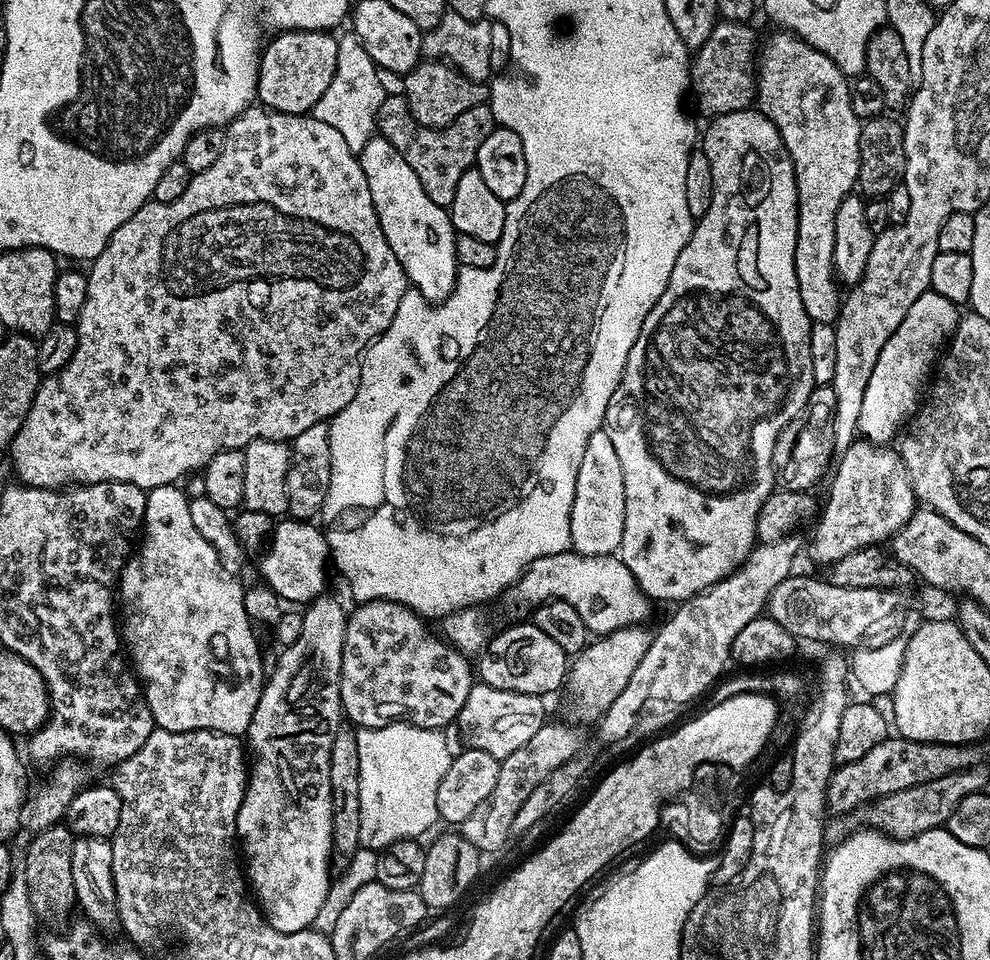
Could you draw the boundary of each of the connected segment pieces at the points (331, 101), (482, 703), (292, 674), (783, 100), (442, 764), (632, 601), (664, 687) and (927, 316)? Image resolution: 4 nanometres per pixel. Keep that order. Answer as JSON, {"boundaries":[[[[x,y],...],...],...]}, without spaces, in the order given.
{"boundaries":[[[[346,32],[346,35],[338,38],[338,42],[338,65],[334,78],[315,104],[312,114],[338,130],[346,144],[353,151],[359,152],[375,135],[378,109],[387,95],[378,79],[378,67],[355,33]]],[[[483,682],[473,683],[470,694],[466,694],[466,706],[456,715],[455,727],[460,727],[460,736],[467,747],[486,750],[496,760],[504,760],[518,750],[546,723],[544,703],[534,694],[518,694],[514,690],[498,690]]],[[[331,594],[318,597],[303,609],[298,642],[283,649],[276,665],[273,668],[271,665],[262,698],[258,698],[254,718],[250,718],[246,733],[250,771],[236,819],[236,839],[255,903],[268,925],[286,934],[312,928],[328,900],[328,864],[330,868],[333,859],[330,750],[335,732],[342,727],[340,675],[348,617],[346,608],[344,612],[343,606]]],[[[776,30],[776,33],[765,44],[763,41],[759,45],[758,67],[755,77],[754,100],[758,105],[758,111],[766,118],[770,118],[770,122],[778,130],[778,134],[782,138],[782,142],[792,159],[794,174],[796,175],[796,185],[798,186],[798,242],[794,246],[794,274],[798,274],[798,294],[802,294],[802,306],[806,310],[808,319],[813,324],[835,324],[836,319],[840,316],[842,288],[836,279],[836,271],[834,270],[834,222],[838,215],[838,206],[842,206],[844,199],[857,187],[858,170],[860,169],[860,129],[862,121],[860,117],[854,114],[854,110],[852,109],[850,94],[848,93],[850,80],[831,58],[826,54],[822,54],[822,50],[810,46],[805,40],[800,39],[800,37],[787,30]]],[[[389,726],[386,728],[361,728],[356,732],[356,745],[358,746],[358,802],[362,810],[362,826],[360,827],[360,848],[376,848],[383,850],[392,844],[397,844],[400,840],[416,840],[431,826],[437,823],[438,806],[436,805],[436,795],[438,794],[438,782],[442,782],[442,774],[450,766],[454,752],[448,749],[448,740],[444,737],[443,731],[434,728],[413,728],[411,726]]],[[[571,550],[559,552],[538,558],[523,569],[515,580],[516,585],[508,592],[508,600],[514,607],[534,610],[548,600],[570,602],[592,634],[643,625],[644,619],[654,608],[653,601],[636,585],[630,570],[615,555],[580,556]]],[[[791,534],[768,544],[757,543],[747,560],[732,575],[718,581],[704,592],[699,592],[697,596],[683,601],[677,607],[680,609],[660,629],[655,629],[650,650],[646,650],[642,662],[638,662],[630,682],[626,682],[626,690],[622,690],[622,694],[618,694],[614,702],[610,702],[610,710],[606,710],[604,717],[598,721],[602,743],[632,744],[635,740],[643,741],[645,738],[655,737],[669,726],[675,725],[685,715],[684,707],[694,703],[723,674],[724,667],[730,664],[734,638],[744,629],[746,622],[754,622],[754,618],[767,609],[774,586],[778,586],[778,582],[782,582],[787,576],[793,575],[795,568],[792,567],[796,564],[796,555],[799,552],[801,555],[802,552],[802,540],[800,544],[797,536]]],[[[929,290],[906,310],[902,326],[886,338],[886,346],[882,346],[882,354],[878,354],[878,362],[874,362],[874,374],[870,374],[870,382],[866,382],[862,410],[856,423],[859,435],[869,444],[891,445],[897,439],[896,431],[915,417],[925,391],[924,375],[931,370],[932,363],[934,368],[961,315],[961,309],[950,302],[950,298],[942,298],[942,294]]]]}

